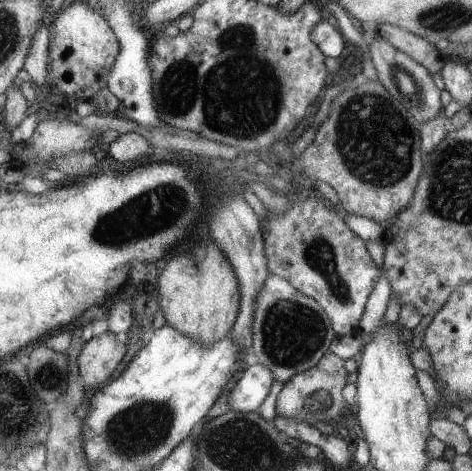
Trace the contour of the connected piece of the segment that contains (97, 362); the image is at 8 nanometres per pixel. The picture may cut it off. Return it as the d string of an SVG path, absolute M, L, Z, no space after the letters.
M107 330L99 336L93 336L82 345L78 353L77 363L82 384L93 389L113 381L113 375L119 369L125 353L127 345L118 341L113 332Z

